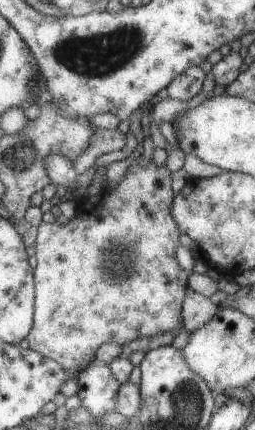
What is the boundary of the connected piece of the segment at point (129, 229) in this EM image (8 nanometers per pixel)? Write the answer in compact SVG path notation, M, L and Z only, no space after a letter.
M139 158L133 159L123 178L115 186L107 184L107 168L105 166L97 167L95 171L91 184L82 189L83 195L77 205L81 204L83 207L77 207L77 217L71 218L65 224L57 223L57 221L53 223L41 222L38 225L35 242L37 265L34 269L34 324L26 339L33 351L54 359L63 366L63 369L75 373L96 360L96 351L100 345L115 342L124 346L137 338L149 337L163 332L173 332L177 336L181 328L181 320L183 320L182 307L188 289L188 273L179 266L175 258L177 247L182 245L179 241L182 232L175 218L171 215L171 204L174 198L173 190L171 190L172 172L167 168L166 163L157 165L152 159L147 165L139 165Z

